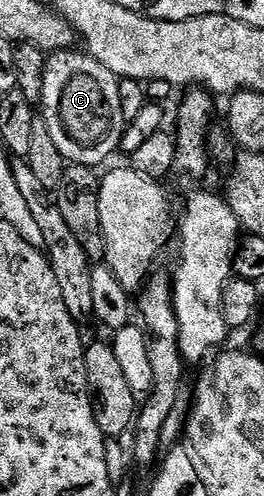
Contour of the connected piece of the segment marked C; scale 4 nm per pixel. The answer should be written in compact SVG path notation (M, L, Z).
M72 49L55 53L47 60L45 69L45 89L41 100L41 114L48 126L54 144L60 150L68 164L98 168L111 154L119 151L119 143L123 140L125 120L121 113L121 93L119 79L105 65L101 65L92 55L80 53Z

